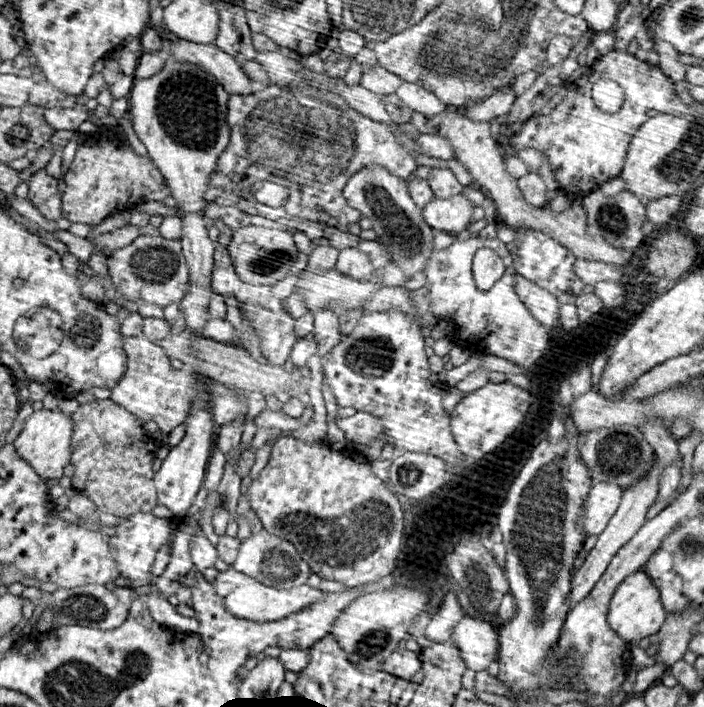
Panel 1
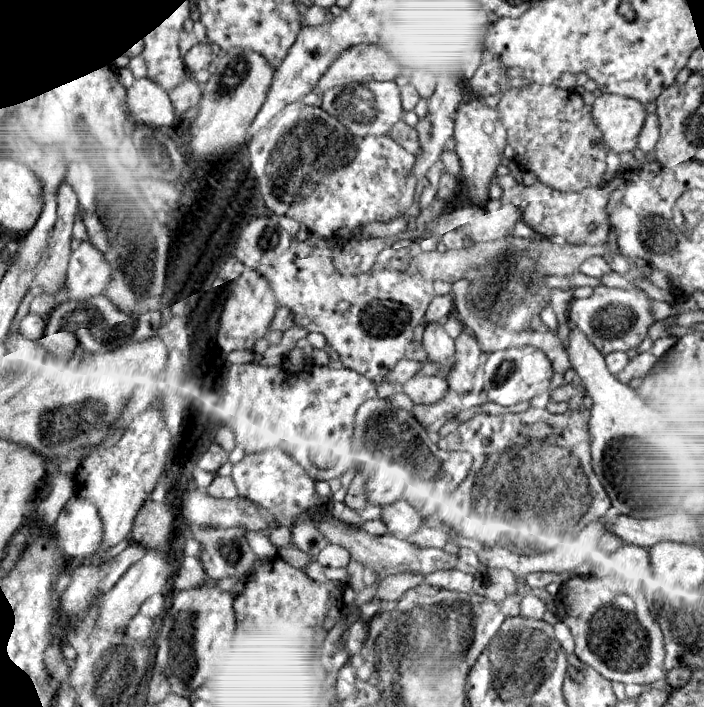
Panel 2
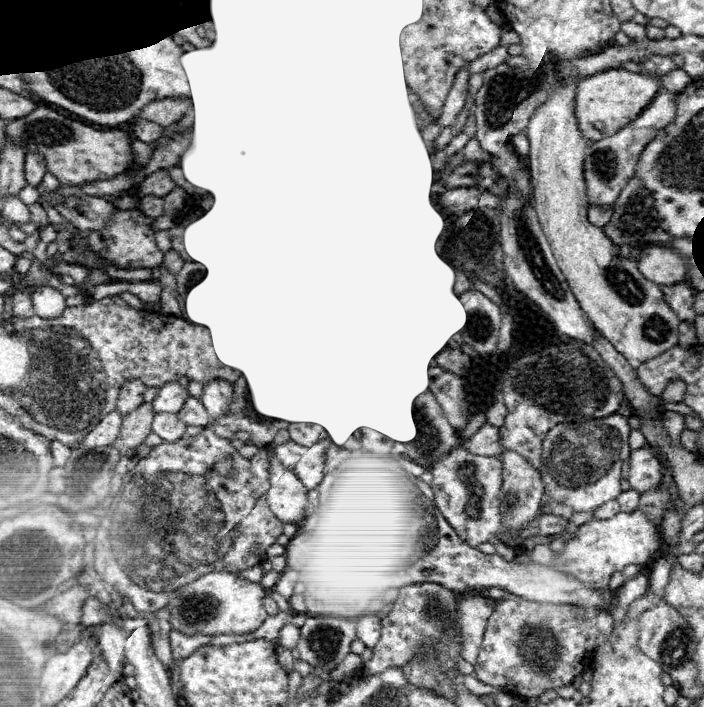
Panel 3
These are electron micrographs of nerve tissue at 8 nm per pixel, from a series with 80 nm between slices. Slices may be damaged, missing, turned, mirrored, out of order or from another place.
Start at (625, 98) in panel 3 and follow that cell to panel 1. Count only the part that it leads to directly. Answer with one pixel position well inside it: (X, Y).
(637, 612)

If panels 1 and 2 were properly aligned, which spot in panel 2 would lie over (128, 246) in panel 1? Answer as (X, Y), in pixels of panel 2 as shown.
(646, 329)

